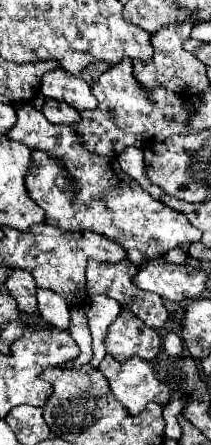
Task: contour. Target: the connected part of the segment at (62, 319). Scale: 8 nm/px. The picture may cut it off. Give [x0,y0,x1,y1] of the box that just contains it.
[38,287,70,329]

